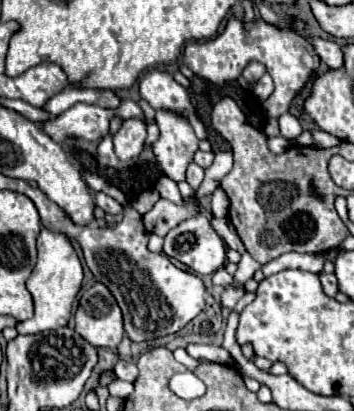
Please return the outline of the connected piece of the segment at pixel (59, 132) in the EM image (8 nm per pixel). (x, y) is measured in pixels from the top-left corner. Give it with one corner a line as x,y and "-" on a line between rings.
122,100
118,108
74,104
70,110
56,116
56,120
46,122
42,130
56,142
66,140
68,136
76,136
84,140
102,140
108,134
108,126
114,116
118,116
120,120
144,118
140,106
132,100

